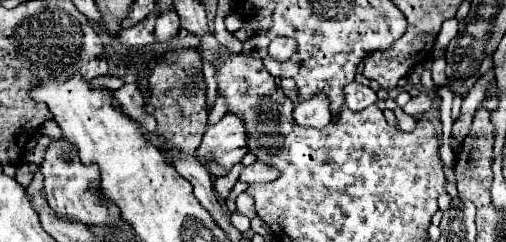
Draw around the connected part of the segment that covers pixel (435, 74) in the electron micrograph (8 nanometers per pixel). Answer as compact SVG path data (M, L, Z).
M436 58L433 60L433 64L431 67L432 79L435 86L442 87L448 86L450 83L450 79L446 76L446 59L444 58Z

